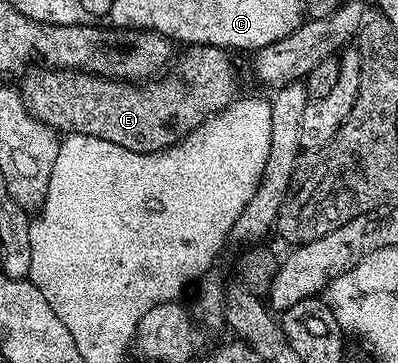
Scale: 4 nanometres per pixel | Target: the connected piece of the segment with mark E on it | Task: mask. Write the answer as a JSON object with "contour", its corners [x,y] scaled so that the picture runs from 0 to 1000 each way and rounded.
{"contour":[[[477,124],[467,138],[475,140],[457,160],[452,152],[442,163],[445,198],[402,220],[367,220],[347,231],[307,226],[291,215],[256,215],[249,204],[216,204],[211,193],[83,187],[60,207],[65,215],[48,226],[48,245],[78,320],[156,372],[216,369],[249,386],[279,386],[279,397],[299,397],[329,419],[387,424],[394,413],[437,402],[495,347],[508,347],[520,328],[553,303],[568,303],[601,259],[595,193],[575,163],[583,160],[578,140],[550,127],[490,124]]]}

